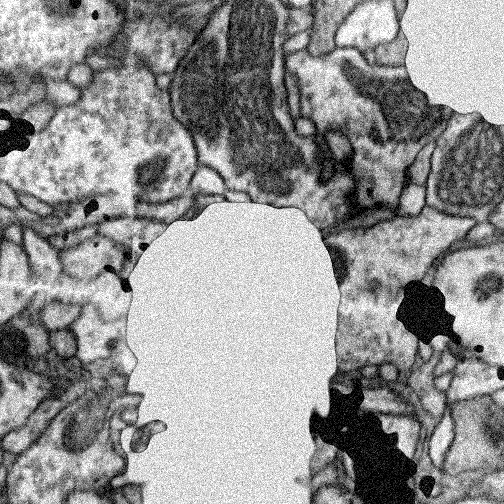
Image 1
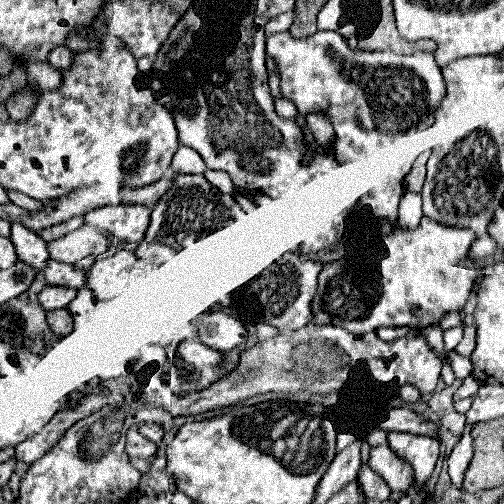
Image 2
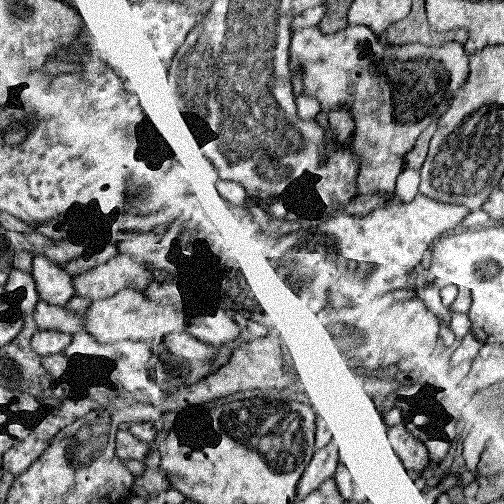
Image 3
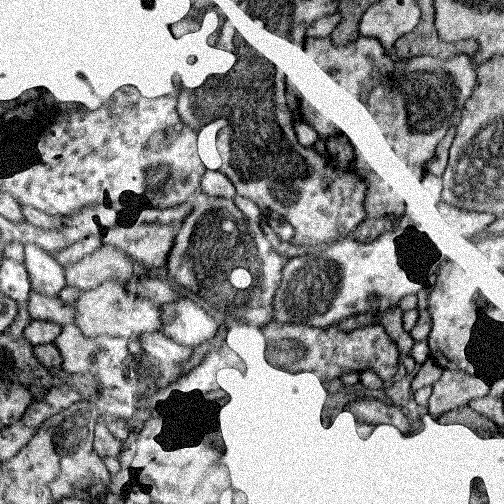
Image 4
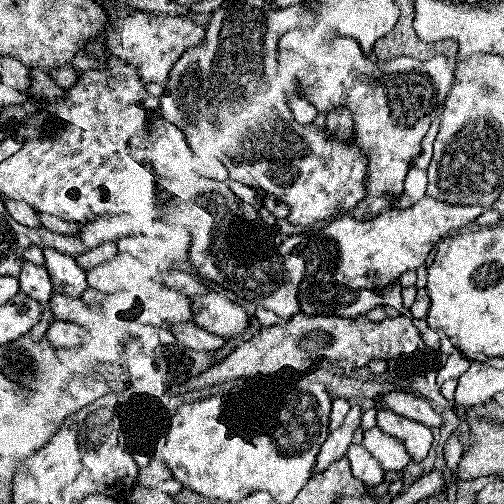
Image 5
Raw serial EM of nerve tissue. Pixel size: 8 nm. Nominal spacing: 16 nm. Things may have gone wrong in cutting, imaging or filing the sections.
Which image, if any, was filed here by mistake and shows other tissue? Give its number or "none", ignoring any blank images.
none

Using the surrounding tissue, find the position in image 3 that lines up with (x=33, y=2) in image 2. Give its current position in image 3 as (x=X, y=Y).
(x=12, y=25)

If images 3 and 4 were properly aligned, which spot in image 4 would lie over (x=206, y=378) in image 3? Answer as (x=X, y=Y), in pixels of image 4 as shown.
(x=176, y=379)

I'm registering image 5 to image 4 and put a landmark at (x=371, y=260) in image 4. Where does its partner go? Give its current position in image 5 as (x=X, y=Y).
(x=371, y=237)

